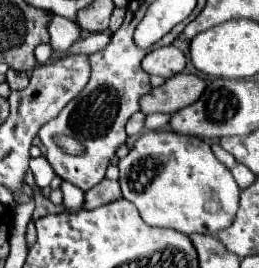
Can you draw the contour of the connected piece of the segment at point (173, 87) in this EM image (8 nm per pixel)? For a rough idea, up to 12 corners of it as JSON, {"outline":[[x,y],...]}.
{"outline":[[177,74],[141,98],[141,112],[175,114],[205,90],[195,74]]}

